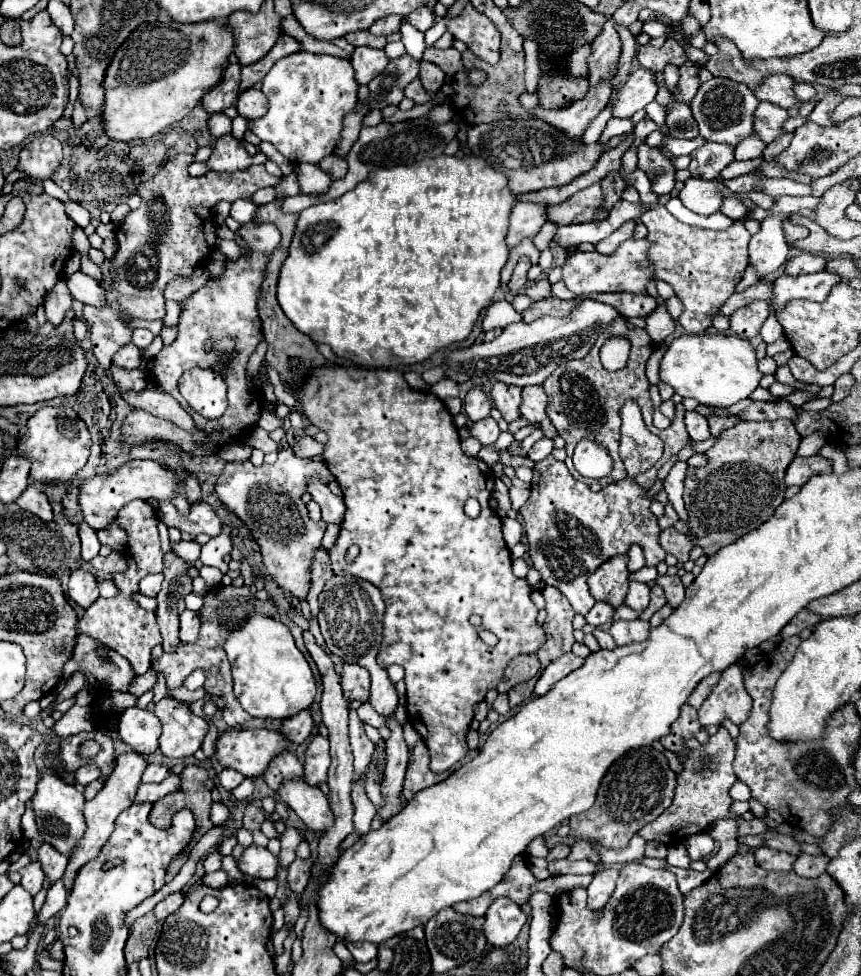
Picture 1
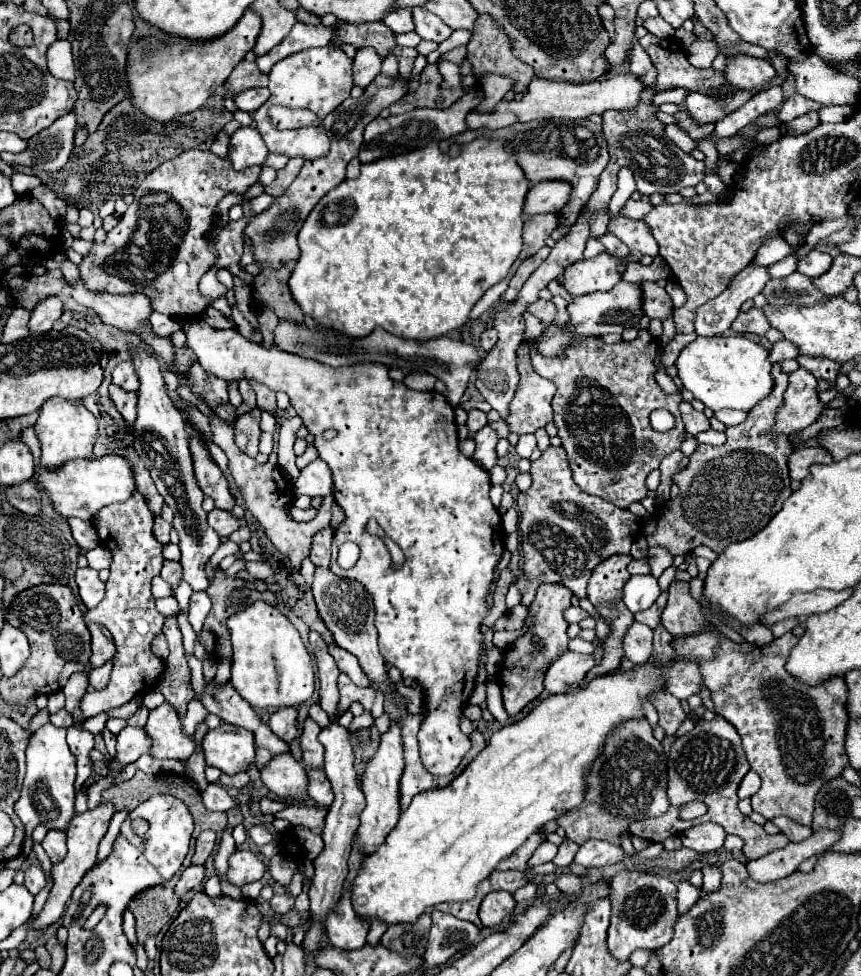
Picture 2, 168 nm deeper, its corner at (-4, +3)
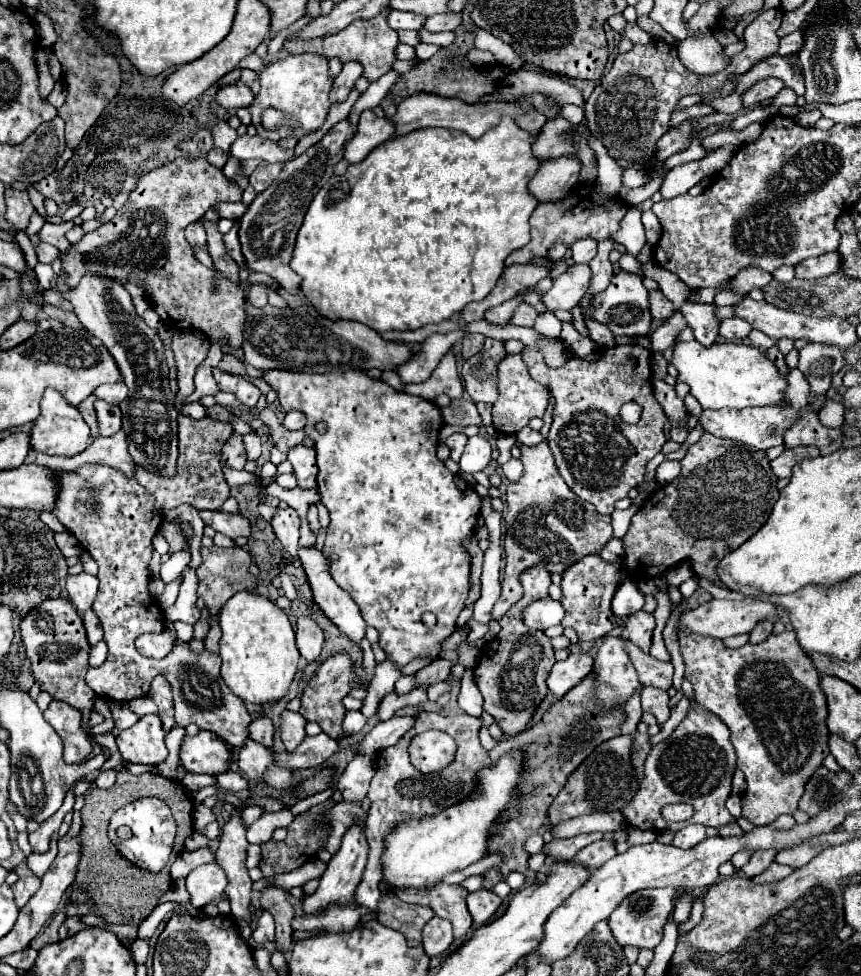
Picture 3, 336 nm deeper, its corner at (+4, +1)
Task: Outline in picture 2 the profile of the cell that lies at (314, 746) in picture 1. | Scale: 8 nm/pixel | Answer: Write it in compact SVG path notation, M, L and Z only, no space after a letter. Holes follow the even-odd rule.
M306 719L304 733L300 737L300 747L304 755L304 765L308 769L324 767L324 749L322 749L322 743L318 741L318 733L320 733L320 727L312 719Z

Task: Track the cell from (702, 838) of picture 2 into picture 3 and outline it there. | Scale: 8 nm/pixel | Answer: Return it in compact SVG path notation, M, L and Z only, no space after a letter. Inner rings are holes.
M688 825L688 827L684 827L684 829L674 833L672 845L680 847L680 849L690 849L690 847L698 845L706 837L708 837L706 835L706 827L702 827L702 825Z

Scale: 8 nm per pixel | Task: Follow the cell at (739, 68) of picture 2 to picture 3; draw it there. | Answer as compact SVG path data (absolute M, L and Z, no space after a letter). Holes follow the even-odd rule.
M690 33L678 43L678 57L684 67L700 75L714 75L726 67L726 55L712 33Z

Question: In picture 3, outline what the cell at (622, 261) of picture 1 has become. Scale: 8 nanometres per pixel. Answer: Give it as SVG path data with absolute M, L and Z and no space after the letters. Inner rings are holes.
M572 265L568 271L564 271L560 277L554 279L554 285L548 293L544 293L542 301L546 305L548 313L554 313L558 309L570 311L578 305L584 291L590 283L590 267L588 265Z

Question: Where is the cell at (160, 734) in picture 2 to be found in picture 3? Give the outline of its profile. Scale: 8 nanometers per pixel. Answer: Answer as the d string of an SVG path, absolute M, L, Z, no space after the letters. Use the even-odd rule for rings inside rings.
M146 715L130 729L120 731L120 735L116 737L116 745L124 763L160 765L168 757L164 735L166 733L158 715Z

